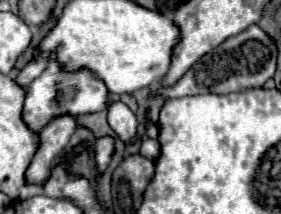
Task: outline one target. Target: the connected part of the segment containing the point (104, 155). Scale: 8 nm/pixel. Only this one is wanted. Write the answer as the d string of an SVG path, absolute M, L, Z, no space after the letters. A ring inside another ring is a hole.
M99 138L91 142L89 146L95 146L97 152L97 170L103 172L109 166L109 160L113 156L113 138Z

